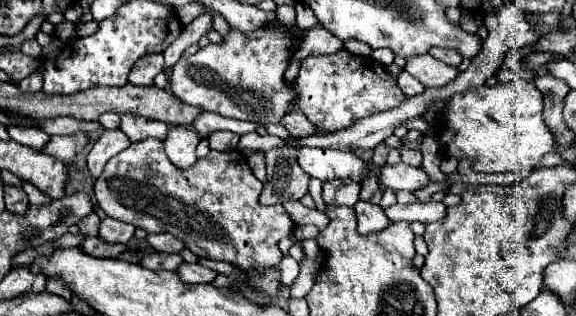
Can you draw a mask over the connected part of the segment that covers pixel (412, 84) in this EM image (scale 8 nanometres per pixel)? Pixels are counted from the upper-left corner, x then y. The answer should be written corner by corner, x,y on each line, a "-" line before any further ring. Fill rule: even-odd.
403,71
401,75
399,75
399,79
397,79
397,85
401,87
401,91
407,95
407,97
415,97
415,95
421,95
423,93
423,85
415,79
415,77
411,77
407,71

